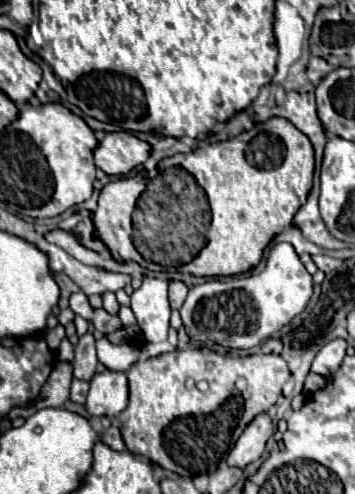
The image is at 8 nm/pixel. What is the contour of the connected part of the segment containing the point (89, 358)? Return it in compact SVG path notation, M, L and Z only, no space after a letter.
M88 322L88 331L86 335L80 337L80 343L76 345L76 357L74 357L74 377L90 381L96 373L96 349L94 349L94 325Z

